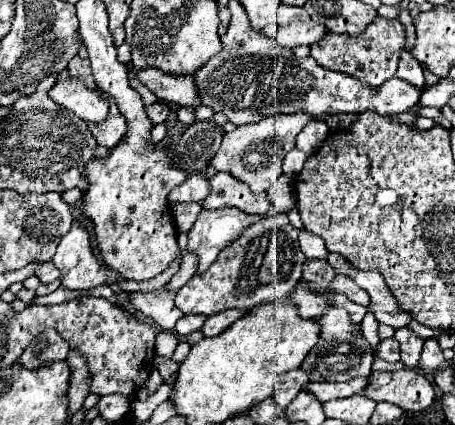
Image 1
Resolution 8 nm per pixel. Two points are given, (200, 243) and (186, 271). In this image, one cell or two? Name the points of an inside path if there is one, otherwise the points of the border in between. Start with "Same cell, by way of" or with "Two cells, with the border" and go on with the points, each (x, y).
Two cells, with the border (188, 248), (191, 251), (194, 251), (196, 257), (196, 262), (198, 264), (196, 274)

